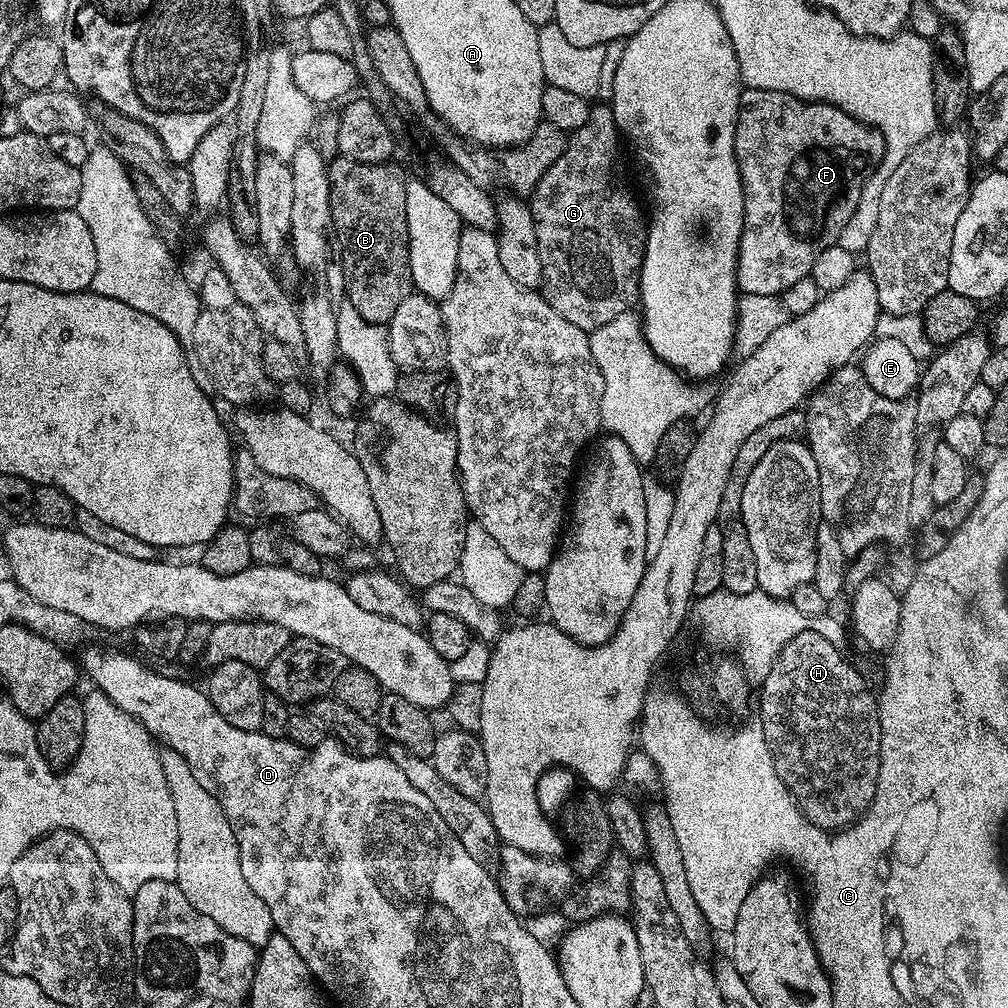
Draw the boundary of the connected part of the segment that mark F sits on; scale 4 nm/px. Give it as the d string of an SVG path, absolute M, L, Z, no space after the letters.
M745 87L742 92L740 117L736 120L736 161L744 187L744 229L738 246L736 267L736 284L739 291L743 294L779 297L799 279L811 276L818 254L822 254L822 250L826 250L831 244L837 243L850 214L854 214L854 206L858 206L858 198L864 188L864 172L868 172L868 168L876 164L876 156L880 156L880 136L872 136L872 132L868 132L868 128L860 128L860 124L852 124L846 111L832 112L832 107L828 108L824 103L799 100L796 96L778 90Z

